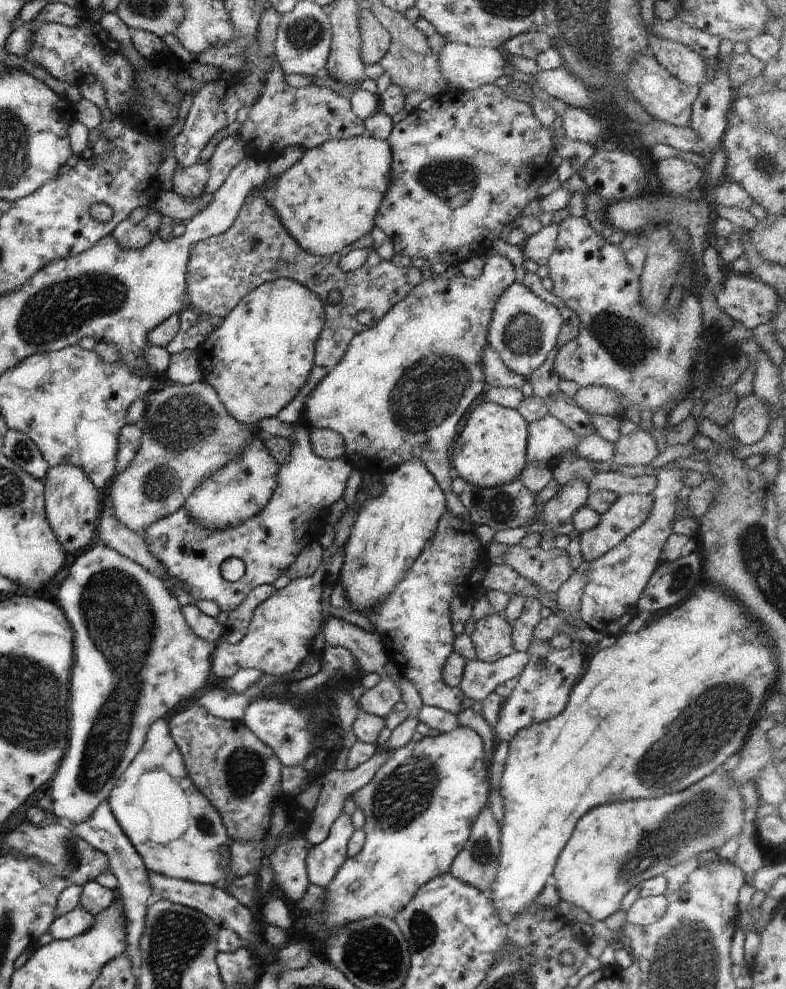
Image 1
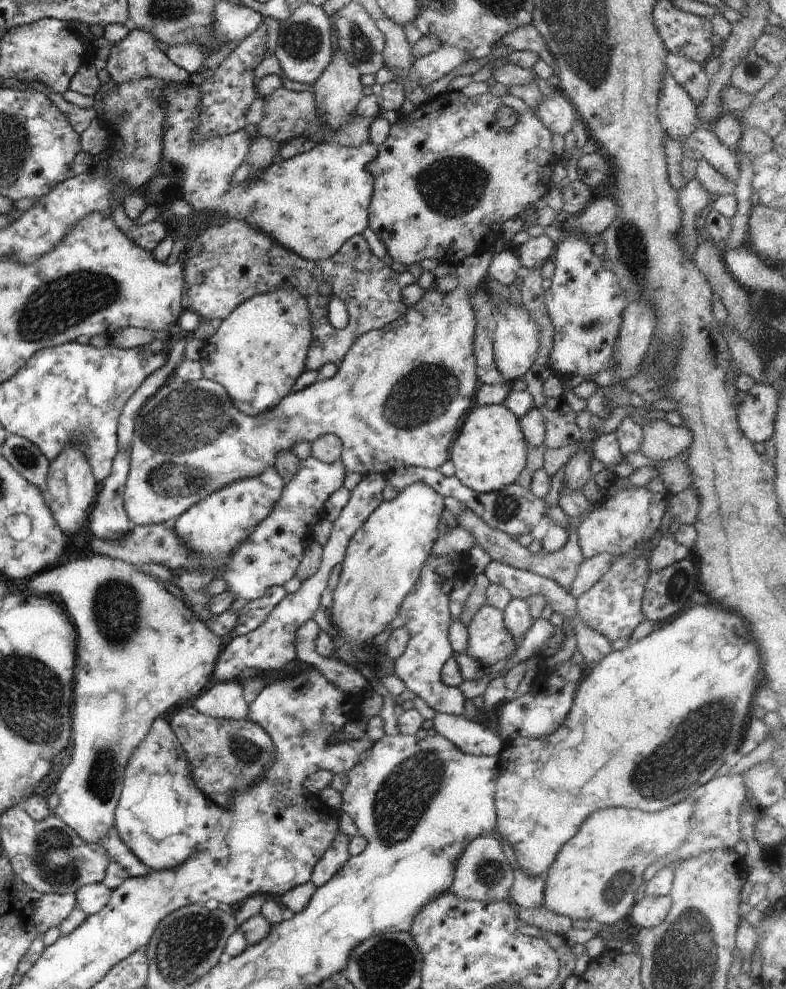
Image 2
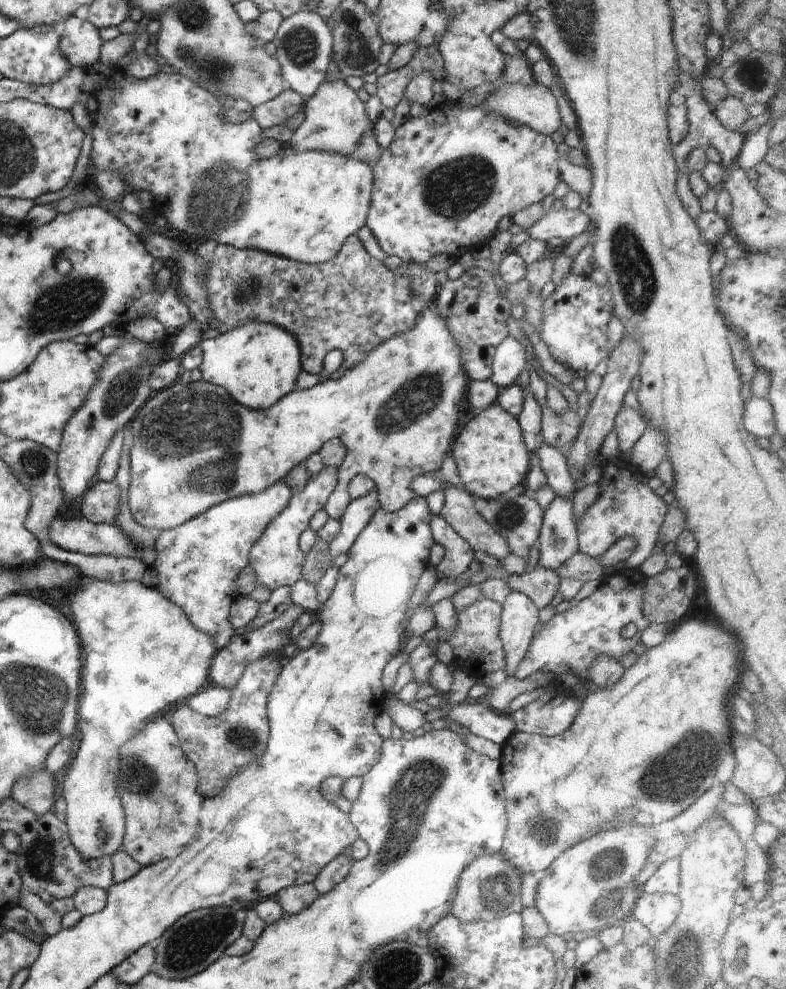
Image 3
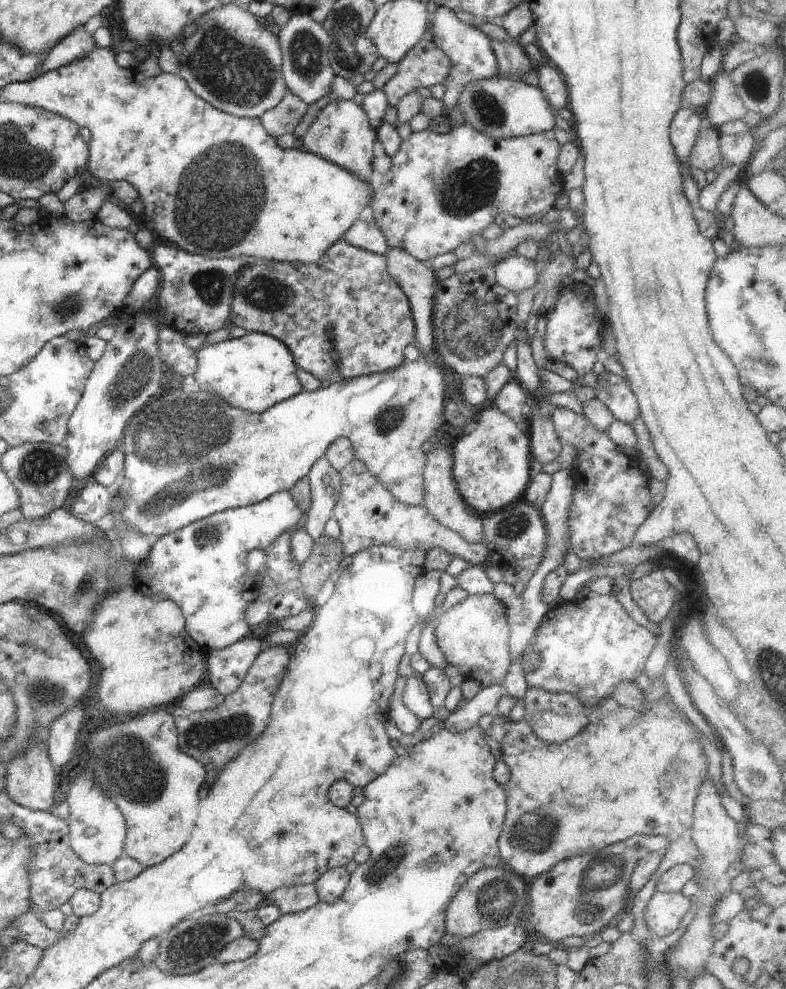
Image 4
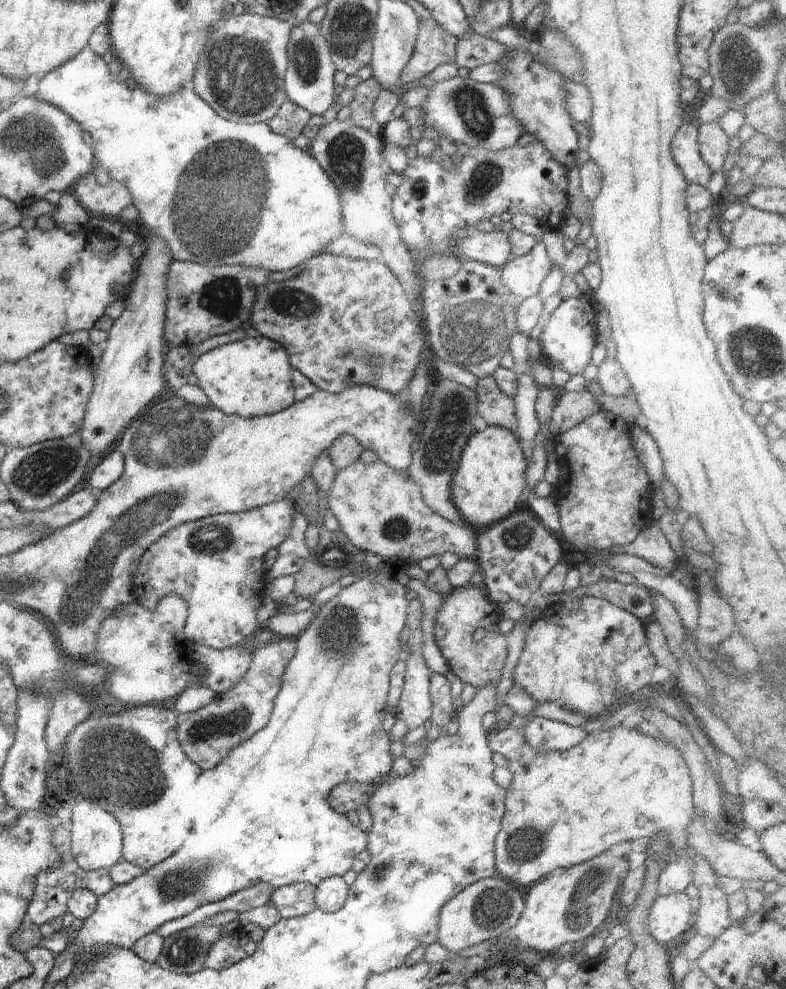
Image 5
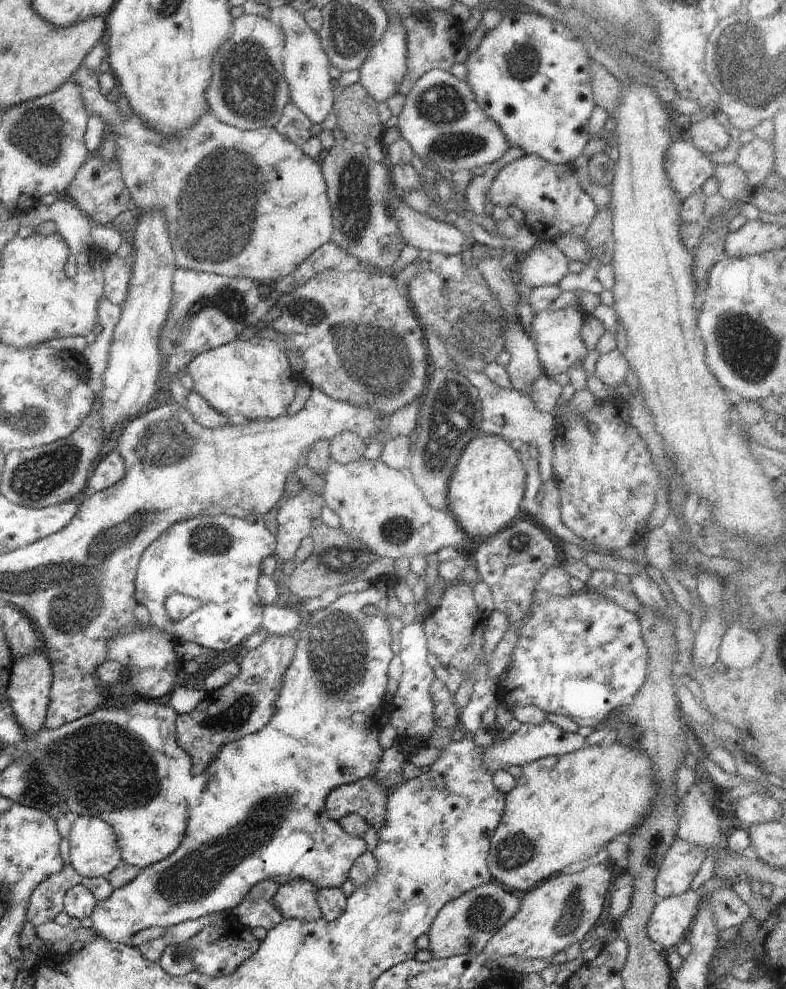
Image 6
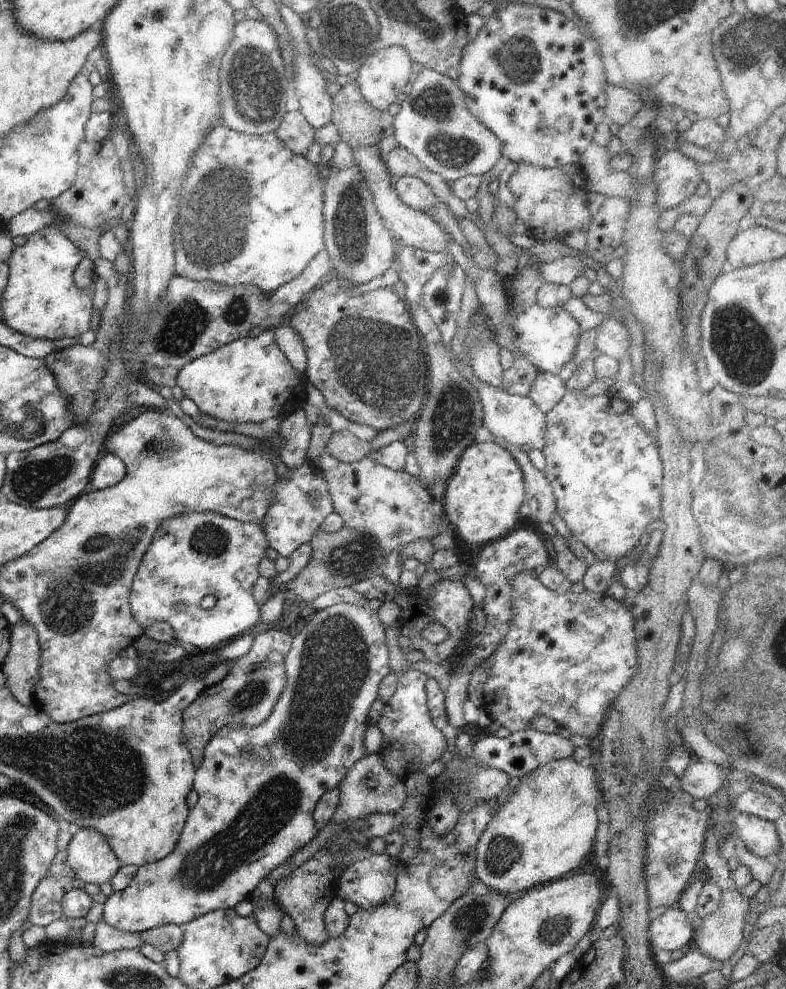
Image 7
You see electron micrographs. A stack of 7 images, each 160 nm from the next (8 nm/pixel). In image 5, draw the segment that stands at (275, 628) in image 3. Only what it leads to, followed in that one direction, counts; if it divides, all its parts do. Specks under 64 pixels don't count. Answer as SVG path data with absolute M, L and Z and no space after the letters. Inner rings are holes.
M250 644L228 647L220 652L204 645L190 646L193 659L205 666L201 678L204 685L217 694L234 688L244 678L253 657L252 649Z

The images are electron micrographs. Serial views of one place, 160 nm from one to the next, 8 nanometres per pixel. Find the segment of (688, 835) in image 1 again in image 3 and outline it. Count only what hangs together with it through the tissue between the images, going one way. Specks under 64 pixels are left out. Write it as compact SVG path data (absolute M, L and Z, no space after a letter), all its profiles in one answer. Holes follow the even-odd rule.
M640 826L602 830L592 838L583 840L558 855L546 871L534 873L539 880L535 907L545 918L549 933L563 937L573 937L580 930L596 933L606 927L614 927L616 922L624 920L626 916L632 917L636 901L644 893L634 886L634 882L654 846L654 840L644 836L646 828Z

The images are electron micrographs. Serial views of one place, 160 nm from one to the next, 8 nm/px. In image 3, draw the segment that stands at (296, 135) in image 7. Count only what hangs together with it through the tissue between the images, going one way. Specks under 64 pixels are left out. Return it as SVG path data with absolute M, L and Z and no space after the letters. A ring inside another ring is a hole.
M286 89L270 102L257 106L252 111L252 117L262 129L280 126L280 124L284 125L300 110L305 102L306 100L297 92Z

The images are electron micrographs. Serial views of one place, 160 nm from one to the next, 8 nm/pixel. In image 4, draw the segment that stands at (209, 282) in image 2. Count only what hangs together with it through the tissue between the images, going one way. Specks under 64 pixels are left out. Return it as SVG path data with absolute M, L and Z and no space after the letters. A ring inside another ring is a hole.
M340 239L330 246L323 254L323 257L315 263L277 263L276 261L254 263L249 257L238 258L243 262L243 269L239 274L235 286L235 293L233 294L231 325L241 326L245 328L248 333L264 333L281 340L292 353L297 368L309 372L312 376L315 376L324 383L324 378L326 378L326 374L328 374L330 370L337 370L344 381L355 379L356 377L363 377L364 375L386 372L390 369L394 370L405 361L404 350L406 350L406 346L408 346L408 344L415 344L415 324L408 297L405 296L404 291L390 276L387 269L387 258L384 255L371 253Z

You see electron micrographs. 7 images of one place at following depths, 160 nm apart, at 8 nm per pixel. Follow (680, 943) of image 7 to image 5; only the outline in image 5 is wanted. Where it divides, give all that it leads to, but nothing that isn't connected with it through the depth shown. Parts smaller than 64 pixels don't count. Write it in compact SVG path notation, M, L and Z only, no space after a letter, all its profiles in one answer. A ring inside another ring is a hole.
M684 892L656 897L646 920L648 932L657 940L658 944L674 948L680 934L688 930L693 924L695 908L696 903Z

